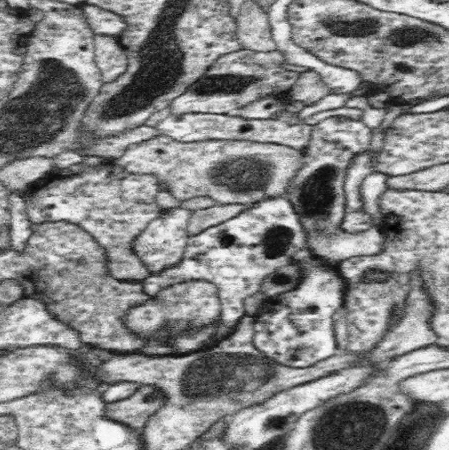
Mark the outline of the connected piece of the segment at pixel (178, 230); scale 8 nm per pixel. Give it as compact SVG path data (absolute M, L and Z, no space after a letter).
M175 207L165 211L159 219L149 223L147 231L137 239L137 257L145 261L151 273L163 271L183 259L185 247L189 245L189 221L191 211Z

